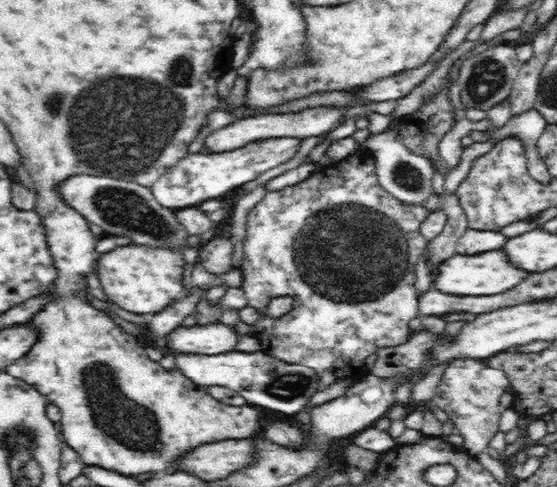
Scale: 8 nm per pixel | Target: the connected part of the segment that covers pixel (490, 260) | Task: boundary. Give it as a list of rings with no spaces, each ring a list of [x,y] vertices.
[[[496,249],[488,252],[481,252],[477,255],[456,254],[448,260],[444,260],[438,266],[438,278],[433,280],[434,289],[438,289],[448,294],[459,294],[460,296],[494,296],[494,294],[504,294],[518,284],[522,284],[526,278],[530,278],[532,272],[525,271],[518,267],[506,249]]]

